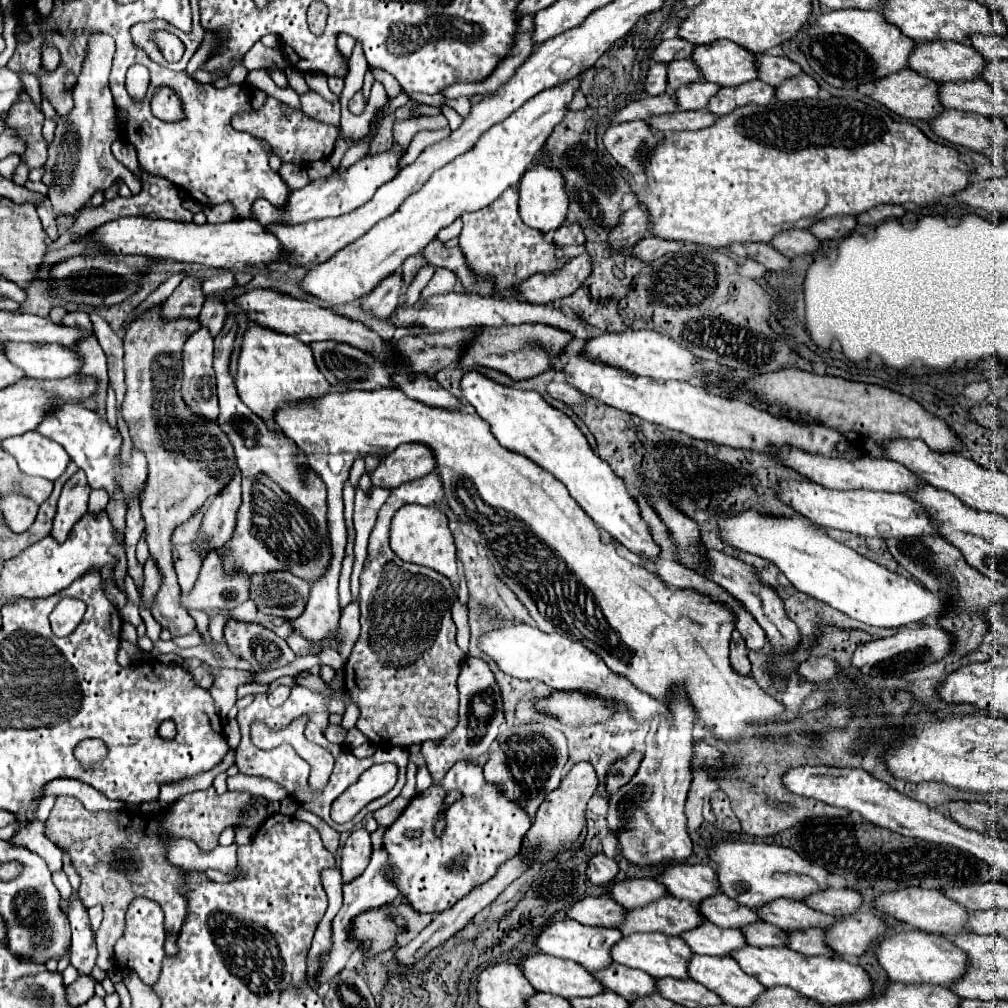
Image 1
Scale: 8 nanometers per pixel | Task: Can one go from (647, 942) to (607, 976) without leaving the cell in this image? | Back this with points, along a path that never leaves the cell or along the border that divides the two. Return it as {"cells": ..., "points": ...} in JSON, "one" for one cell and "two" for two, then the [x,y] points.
{"cells":"two","points":[[615,962],[622,965],[626,965],[626,967],[641,969],[642,971],[645,971],[646,973],[649,973],[650,975],[653,975],[657,978]]}

